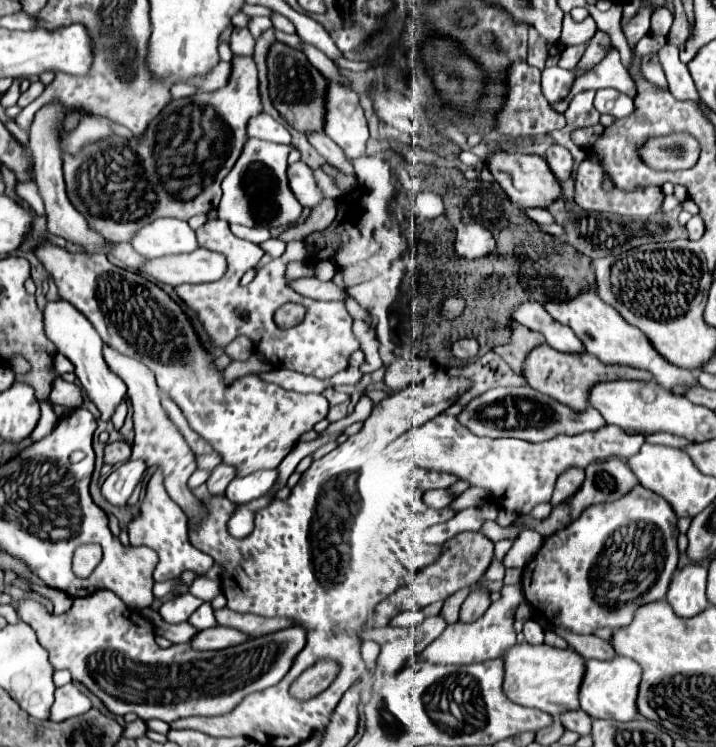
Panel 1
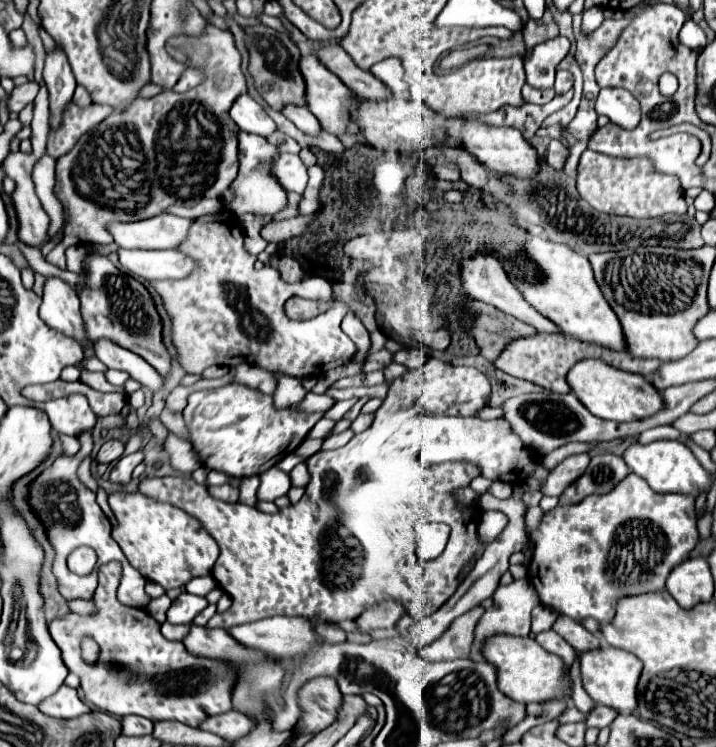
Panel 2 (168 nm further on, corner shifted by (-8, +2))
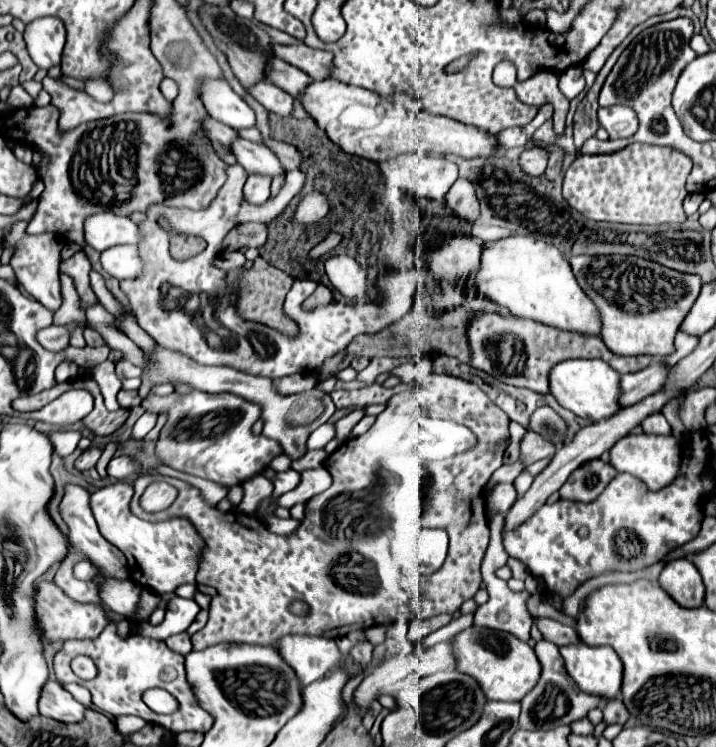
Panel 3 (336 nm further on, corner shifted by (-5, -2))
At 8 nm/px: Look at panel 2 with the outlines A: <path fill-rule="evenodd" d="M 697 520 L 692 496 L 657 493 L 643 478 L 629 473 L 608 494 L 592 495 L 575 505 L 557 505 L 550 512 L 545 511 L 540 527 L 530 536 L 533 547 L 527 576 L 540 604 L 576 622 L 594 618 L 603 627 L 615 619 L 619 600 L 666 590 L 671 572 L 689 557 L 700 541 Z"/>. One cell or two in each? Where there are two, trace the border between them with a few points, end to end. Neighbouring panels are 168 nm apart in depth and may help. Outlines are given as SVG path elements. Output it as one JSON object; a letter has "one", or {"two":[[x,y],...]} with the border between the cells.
{"A":"one"}

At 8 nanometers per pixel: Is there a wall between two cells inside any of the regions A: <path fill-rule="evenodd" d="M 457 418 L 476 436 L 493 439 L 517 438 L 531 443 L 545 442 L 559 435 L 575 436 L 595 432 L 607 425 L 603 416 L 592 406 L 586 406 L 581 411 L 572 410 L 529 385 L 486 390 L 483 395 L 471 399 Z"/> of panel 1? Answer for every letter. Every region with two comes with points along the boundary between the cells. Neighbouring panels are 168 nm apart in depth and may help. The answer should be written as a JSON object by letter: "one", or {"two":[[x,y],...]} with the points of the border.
{"A":"one"}

